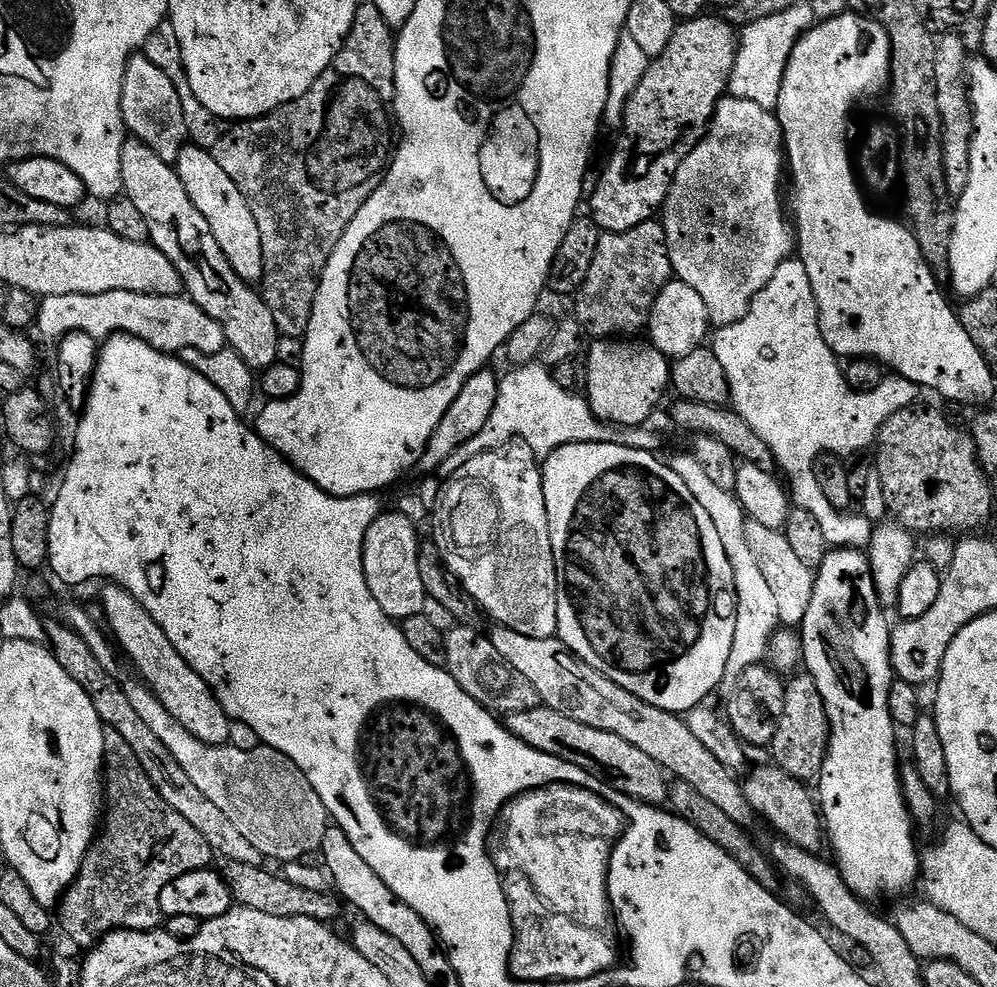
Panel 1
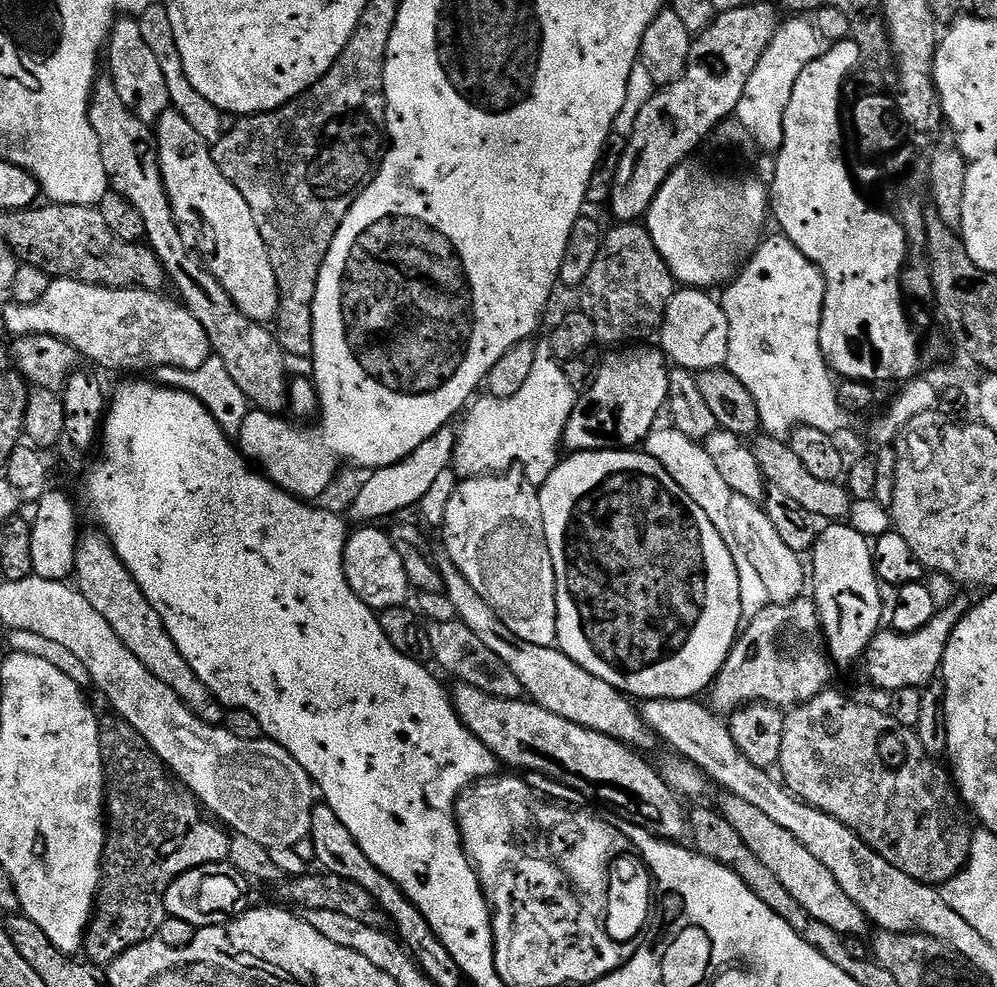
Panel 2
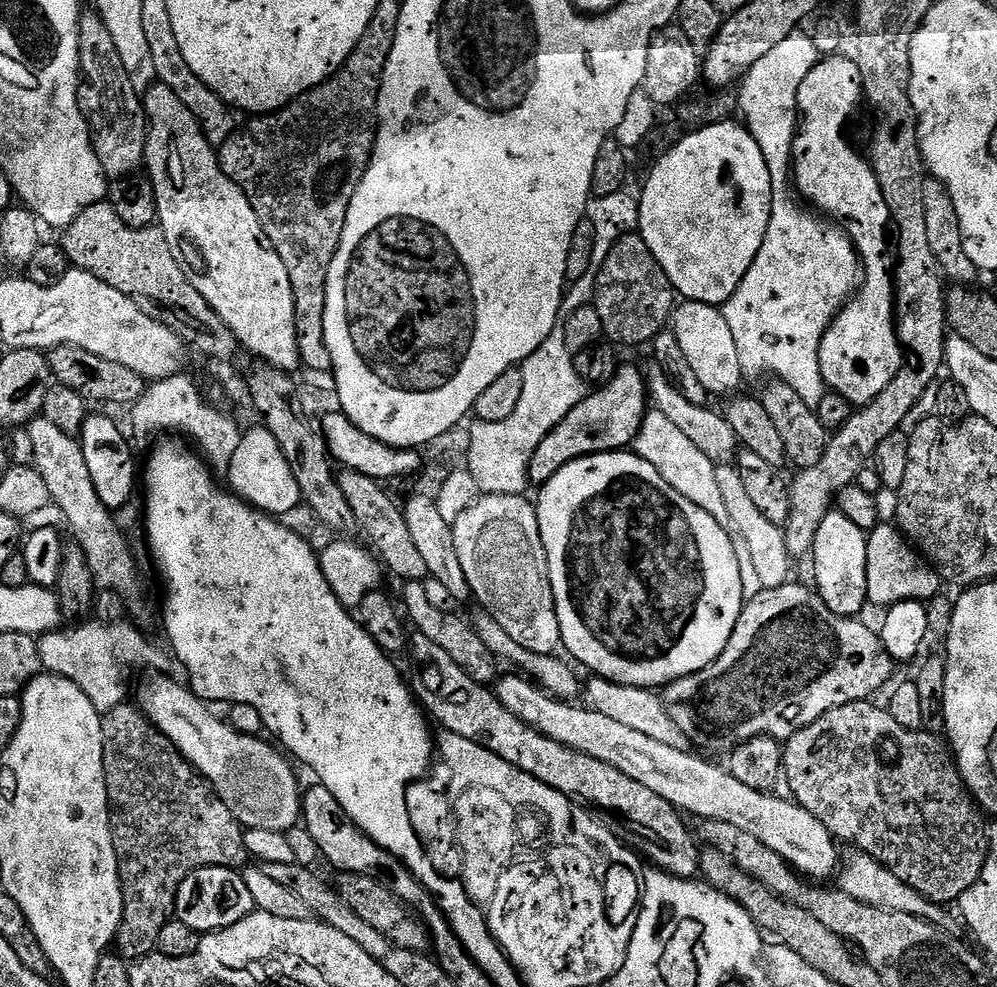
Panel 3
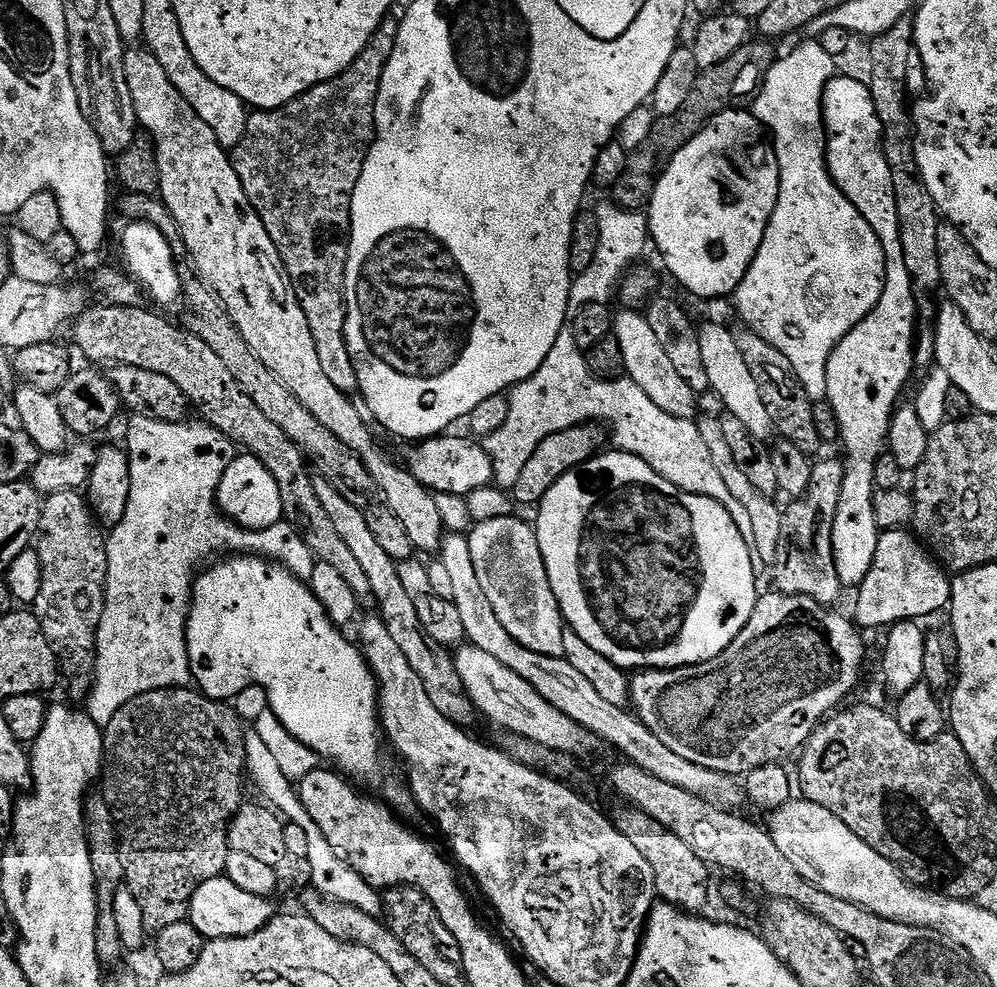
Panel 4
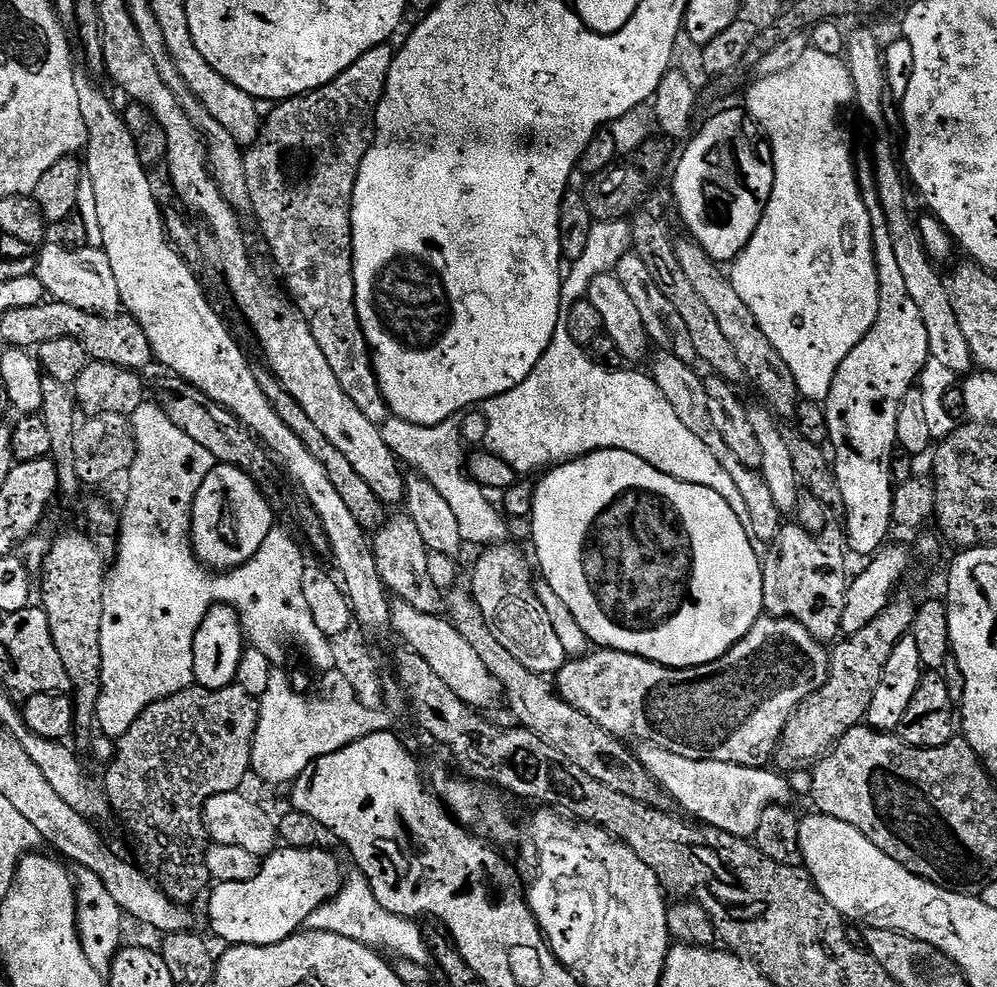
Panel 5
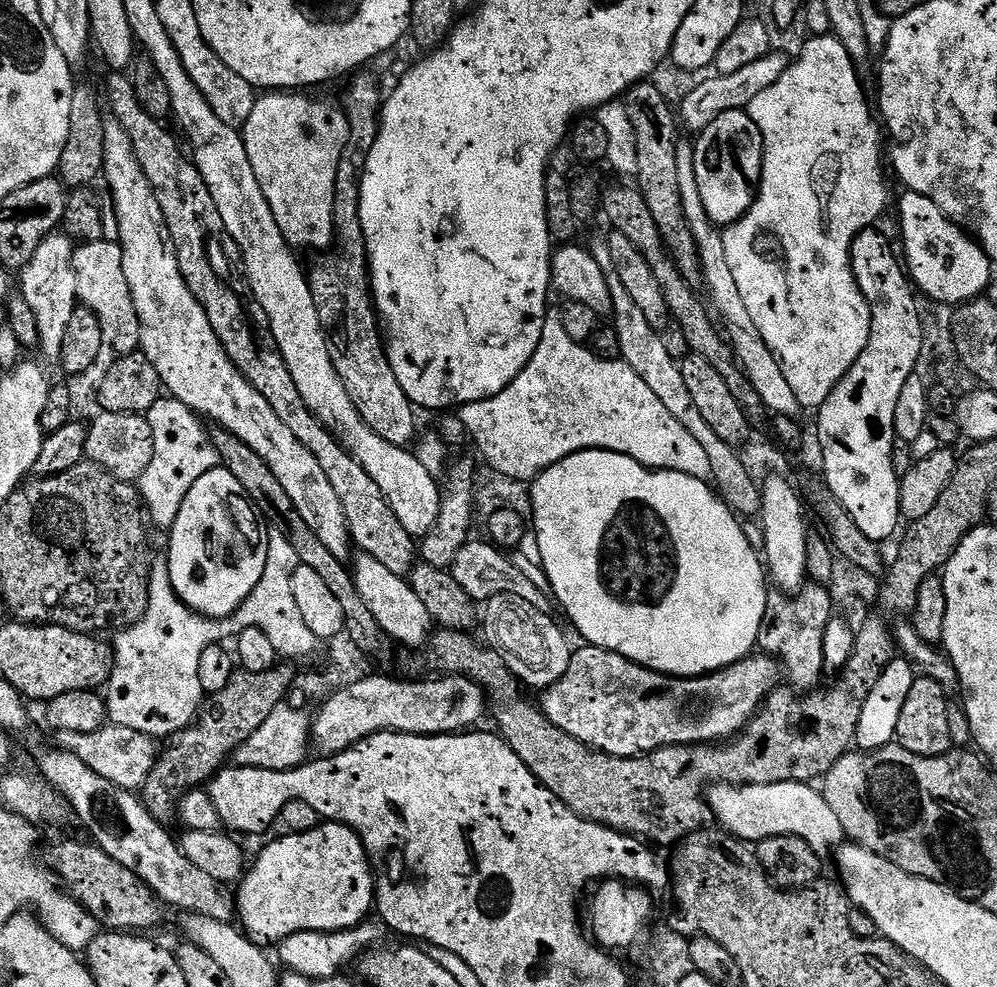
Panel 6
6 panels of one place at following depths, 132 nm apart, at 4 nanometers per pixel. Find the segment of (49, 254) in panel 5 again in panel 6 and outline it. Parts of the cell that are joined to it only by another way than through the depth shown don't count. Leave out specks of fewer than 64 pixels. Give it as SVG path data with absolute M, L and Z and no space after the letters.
M110 238L98 242L77 245L73 249L72 269L74 270L77 301L95 313L102 326L105 347L113 355L128 355L140 348L140 323L130 294L125 270L122 268L121 248Z

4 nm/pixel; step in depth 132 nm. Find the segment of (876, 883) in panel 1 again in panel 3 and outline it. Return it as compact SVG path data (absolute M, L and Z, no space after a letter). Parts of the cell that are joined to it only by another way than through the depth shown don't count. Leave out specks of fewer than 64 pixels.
M833 510L822 518L822 526L818 526L818 534L814 538L814 546L810 553L811 559L816 559L816 584L815 591L834 610L834 614L856 618L860 611L868 604L868 583L866 582L866 546L868 538L864 531L846 514Z

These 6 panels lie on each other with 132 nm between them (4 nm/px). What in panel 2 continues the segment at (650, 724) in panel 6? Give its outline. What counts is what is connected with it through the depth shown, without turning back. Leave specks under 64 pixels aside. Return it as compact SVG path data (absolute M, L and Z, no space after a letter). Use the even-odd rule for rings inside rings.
M801 598L789 604L774 604L770 602L766 606L766 610L762 610L762 614L758 614L758 618L747 621L746 627L741 631L736 641L736 645L730 650L726 662L720 667L720 672L715 680L712 681L710 691L707 693L707 696L709 696L706 700L711 710L717 714L731 714L745 704L775 704L781 710L791 710L798 704L805 704L810 698L814 698L819 692L823 692L825 688L829 687L833 683L832 671L834 671L834 665L826 651L824 632L820 629L820 615L816 612L815 603L808 598ZM955 602L948 608L939 609L932 621L917 632L904 633L895 630L877 632L862 657L862 665L864 664L865 670L868 671L873 686L885 688L885 693L891 694L903 688L923 689L933 683L944 663L946 646L952 631L955 630L957 622L964 617L966 608L960 604Z

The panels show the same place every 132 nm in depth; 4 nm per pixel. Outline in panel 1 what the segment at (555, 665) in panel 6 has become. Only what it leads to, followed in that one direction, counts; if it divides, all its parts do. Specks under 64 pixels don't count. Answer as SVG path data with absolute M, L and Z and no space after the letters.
M499 451L484 452L481 456L470 458L466 466L462 466L453 476L447 477L443 481L440 496L434 509L436 521L432 524L432 532L436 549L440 551L440 556L444 559L444 564L448 571L458 581L459 587L464 588L476 600L477 605L485 613L488 612L496 619L497 625L518 630L518 634L526 634L530 638L539 640L551 640L557 635L558 626L558 574L556 573L556 563L554 562L554 550L550 542L550 526L548 525L548 515L546 514L546 498L544 497L544 474L541 465L535 459L519 460L516 456L500 456Z

